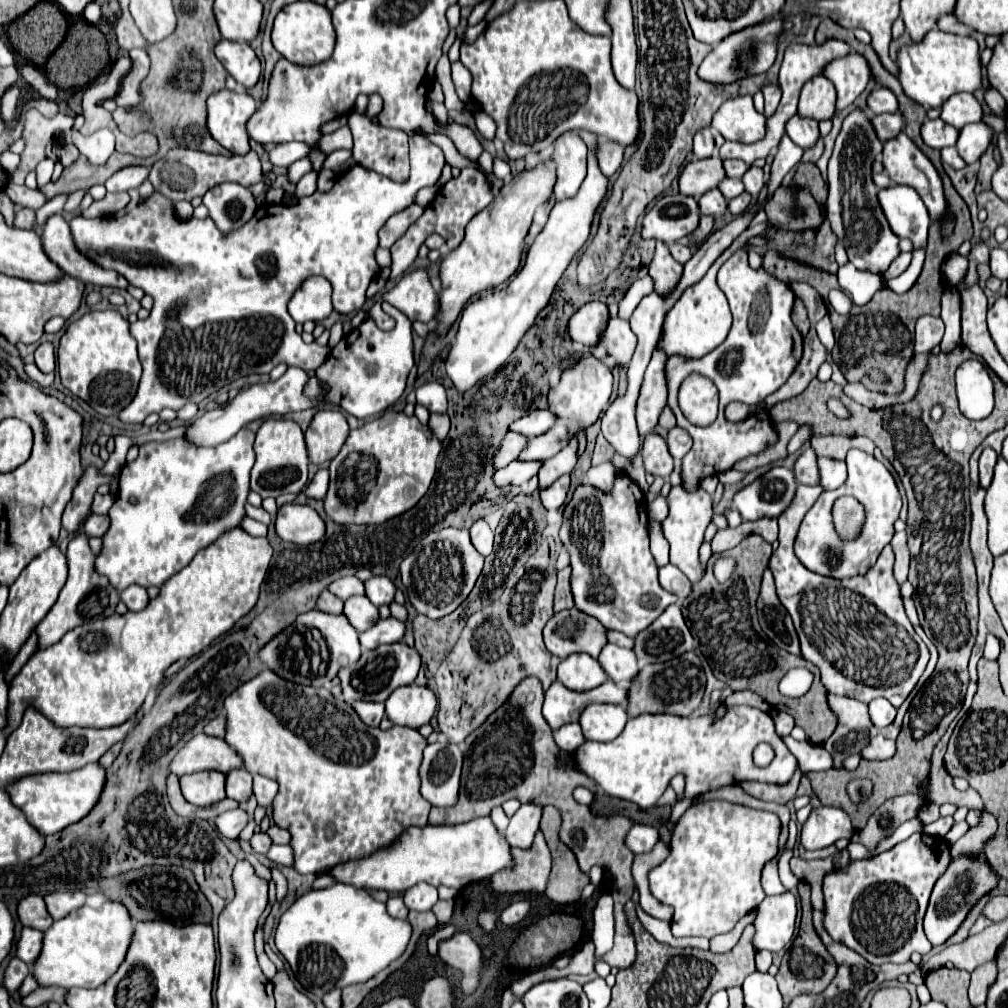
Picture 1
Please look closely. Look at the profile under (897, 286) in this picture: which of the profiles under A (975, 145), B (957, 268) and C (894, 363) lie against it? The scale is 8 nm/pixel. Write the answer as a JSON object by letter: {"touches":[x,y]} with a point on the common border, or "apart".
{"A":"apart","B":"apart","C":{"touches":[914,282]}}

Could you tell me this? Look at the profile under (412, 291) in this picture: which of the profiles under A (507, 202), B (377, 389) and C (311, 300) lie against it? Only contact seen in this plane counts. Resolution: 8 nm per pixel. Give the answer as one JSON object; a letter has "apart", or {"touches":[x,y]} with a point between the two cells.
{"A":{"touches":[438,306]},"B":{"touches":[398,309]},"C":"apart"}

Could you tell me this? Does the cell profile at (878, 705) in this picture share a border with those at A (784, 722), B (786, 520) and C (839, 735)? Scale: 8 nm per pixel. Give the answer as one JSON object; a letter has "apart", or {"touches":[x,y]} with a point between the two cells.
{"A":"apart","B":{"touches":[887,700]},"C":{"touches":[870,717]}}

